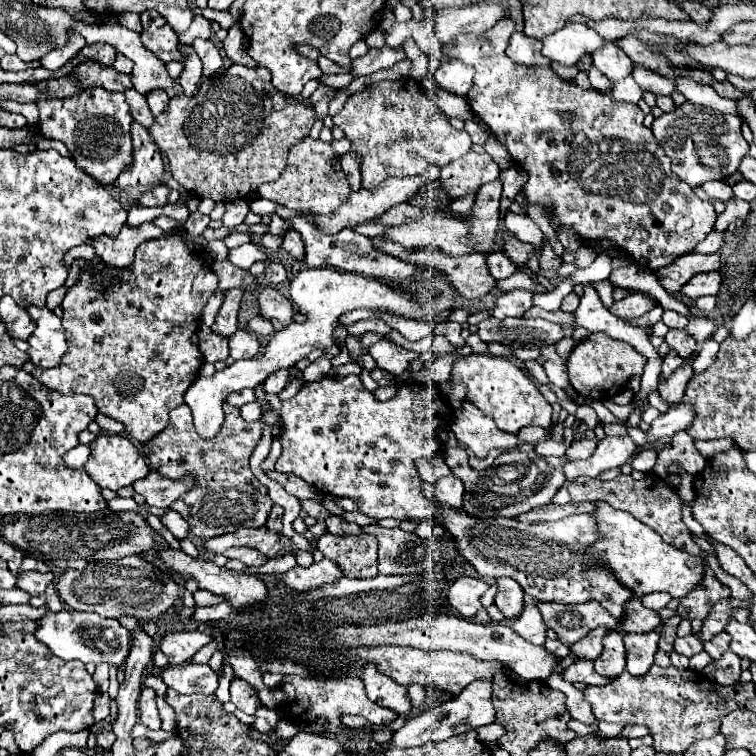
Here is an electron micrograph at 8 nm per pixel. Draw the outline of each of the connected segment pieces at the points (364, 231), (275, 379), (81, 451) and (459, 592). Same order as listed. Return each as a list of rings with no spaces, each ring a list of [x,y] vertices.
[[[363,223],[354,227],[354,230],[366,237],[374,238],[382,235],[387,229],[387,226],[382,224]]]
[[[278,369],[278,371],[274,371],[274,375],[270,375],[264,381],[264,391],[278,395],[286,387],[286,381],[288,381],[288,369]]]
[[[78,443],[74,449],[70,449],[70,451],[66,453],[64,461],[66,461],[66,465],[68,465],[70,469],[82,469],[84,463],[86,463],[86,459],[88,459],[88,455],[90,455],[90,447]]]
[[[460,577],[448,591],[448,601],[456,613],[466,619],[472,619],[480,609],[480,597],[488,589],[488,583],[474,577]]]

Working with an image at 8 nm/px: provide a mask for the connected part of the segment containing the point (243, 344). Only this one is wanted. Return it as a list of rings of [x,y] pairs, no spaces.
[[[238,329],[234,335],[228,337],[228,347],[230,347],[230,357],[234,361],[250,359],[260,351],[260,341],[248,329]]]

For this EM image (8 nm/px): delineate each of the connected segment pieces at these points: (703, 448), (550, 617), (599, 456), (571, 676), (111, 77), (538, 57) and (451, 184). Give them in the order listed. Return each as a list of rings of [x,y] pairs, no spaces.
[[[717,439],[710,441],[703,440],[694,440],[694,445],[701,453],[701,455],[708,459],[718,453],[722,453],[722,451],[728,451],[728,447],[732,447],[732,445],[736,445],[734,443],[734,439]]]
[[[586,601],[582,605],[562,605],[562,603],[538,603],[542,611],[544,623],[548,629],[554,629],[562,643],[572,645],[586,637],[588,631],[596,627],[618,629],[620,623],[594,601]]]
[[[604,437],[590,459],[566,463],[562,469],[566,481],[574,481],[576,477],[600,477],[604,471],[612,467],[622,467],[636,451],[636,443],[632,437]]]
[[[578,659],[574,661],[564,673],[562,677],[570,683],[576,683],[576,681],[582,681],[586,685],[604,685],[604,683],[610,683],[610,679],[604,679],[602,675],[598,675],[594,671],[594,663],[588,661],[588,659]]]
[[[92,59],[82,61],[80,65],[76,65],[72,69],[72,75],[78,79],[78,87],[86,89],[86,87],[102,87],[106,91],[126,91],[132,87],[130,75],[122,75],[116,73],[112,67],[100,65]]]
[[[516,31],[510,39],[510,47],[508,47],[508,57],[514,63],[522,63],[522,65],[550,65],[550,59],[546,59],[542,53],[542,41],[524,35],[522,31]]]
[[[466,153],[462,159],[448,163],[442,169],[442,187],[450,193],[452,199],[458,199],[470,191],[476,191],[488,181],[494,181],[500,175],[500,167],[488,153]]]

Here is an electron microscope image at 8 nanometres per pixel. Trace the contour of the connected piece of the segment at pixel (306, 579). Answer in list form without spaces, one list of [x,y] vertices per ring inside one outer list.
[[[322,559],[320,563],[312,563],[312,567],[302,569],[302,567],[294,567],[288,573],[282,575],[284,583],[296,591],[312,591],[312,589],[320,589],[322,585],[332,585],[336,583],[340,577],[344,577],[344,571],[328,559]]]

